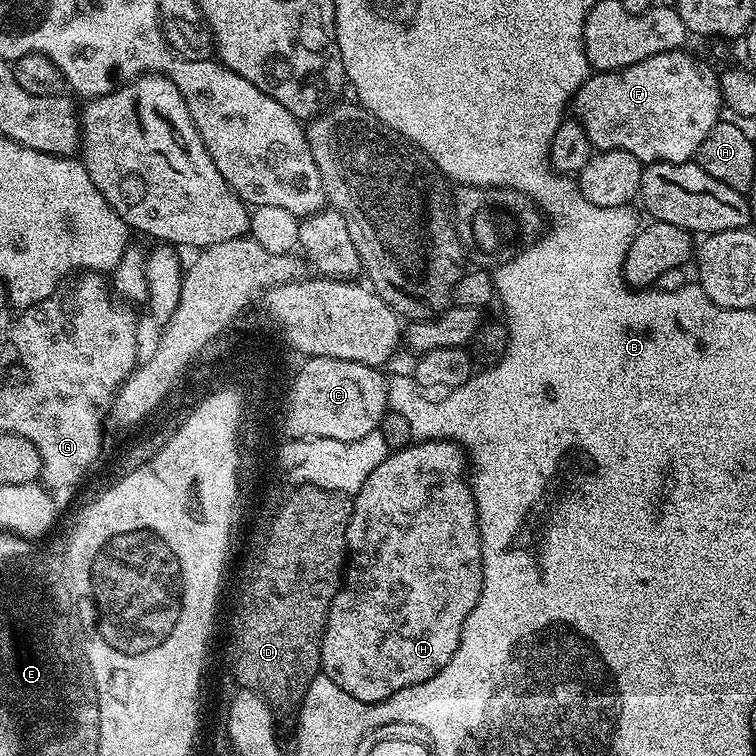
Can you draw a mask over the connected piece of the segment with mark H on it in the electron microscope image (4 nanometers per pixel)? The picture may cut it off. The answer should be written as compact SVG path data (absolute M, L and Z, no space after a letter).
M421 440L389 451L387 458L378 466L374 466L370 478L366 478L365 485L354 494L354 499L351 501L352 513L348 519L346 571L342 577L342 587L328 611L328 621L324 627L324 637L320 647L320 667L323 675L330 677L339 688L346 690L346 694L352 695L354 699L368 704L388 700L406 686L414 686L418 682L426 682L434 678L434 674L442 671L446 662L454 658L454 650L458 650L458 642L462 638L462 626L470 610L474 610L478 602L484 577L480 527L476 521L476 503L465 472L466 453L459 444L450 440Z

